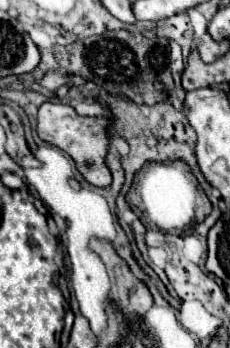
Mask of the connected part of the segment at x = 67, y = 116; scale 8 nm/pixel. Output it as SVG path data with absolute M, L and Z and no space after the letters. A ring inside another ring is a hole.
M46 101L38 111L38 137L68 153L76 161L86 181L96 187L108 187L112 183L110 169L104 165L104 157L110 143L110 135L106 133L108 125L110 121L104 117L80 117L70 105L56 101Z

